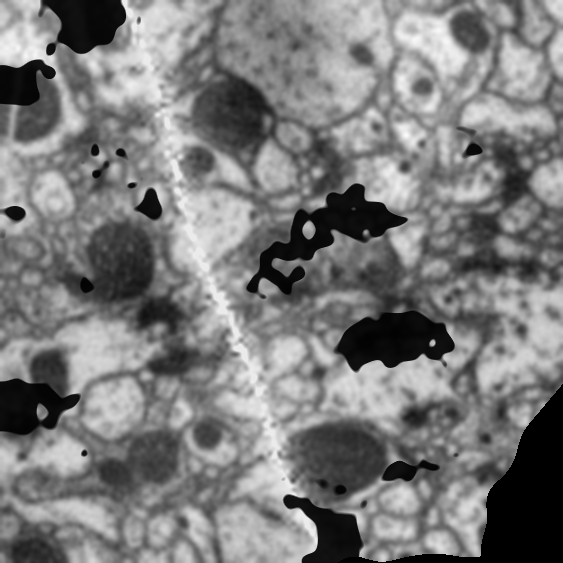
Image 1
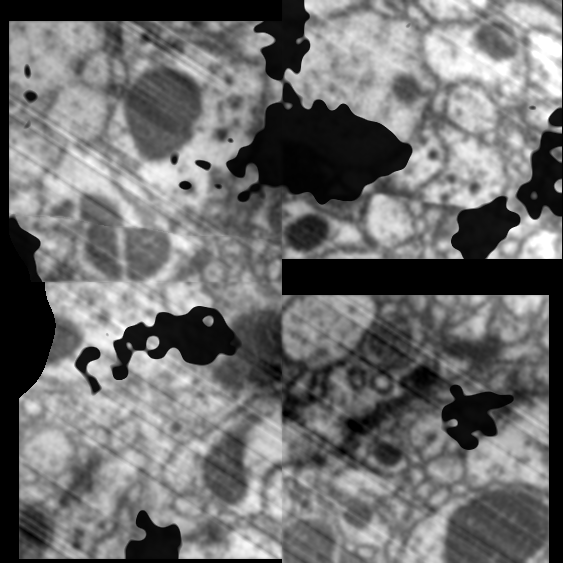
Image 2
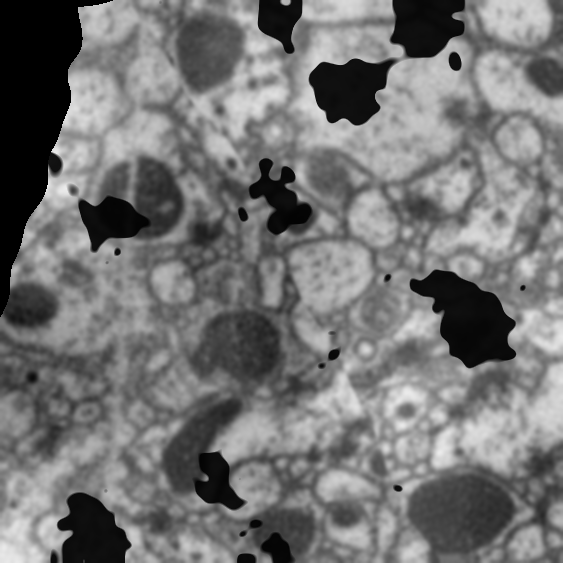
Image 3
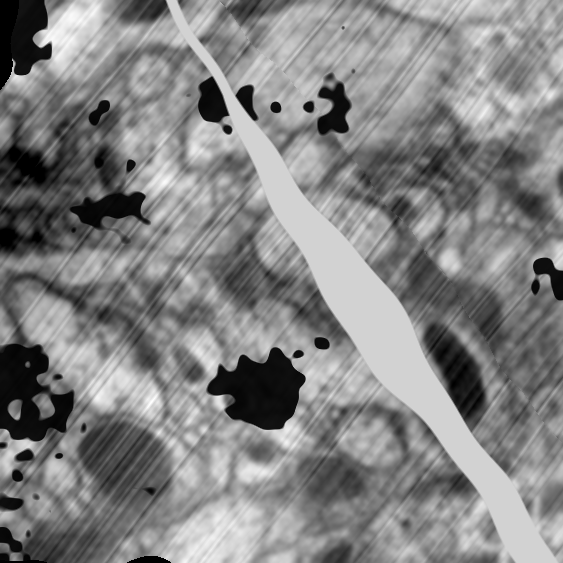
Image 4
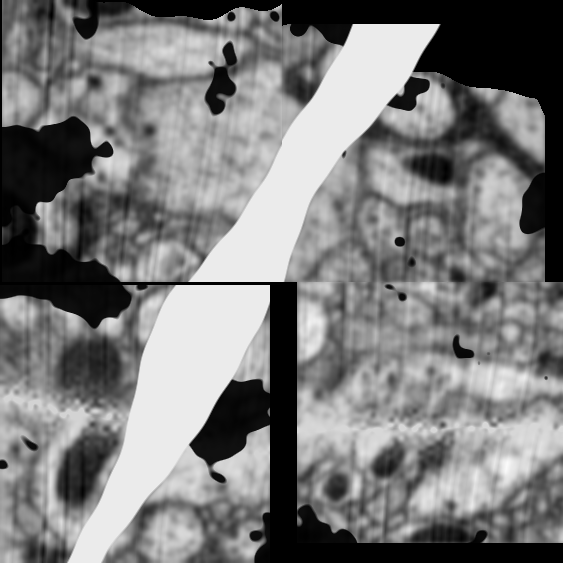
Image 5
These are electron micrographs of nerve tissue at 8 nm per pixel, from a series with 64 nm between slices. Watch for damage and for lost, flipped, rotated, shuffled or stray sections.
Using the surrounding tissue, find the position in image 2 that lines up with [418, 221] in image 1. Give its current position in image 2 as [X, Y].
[542, 244]

